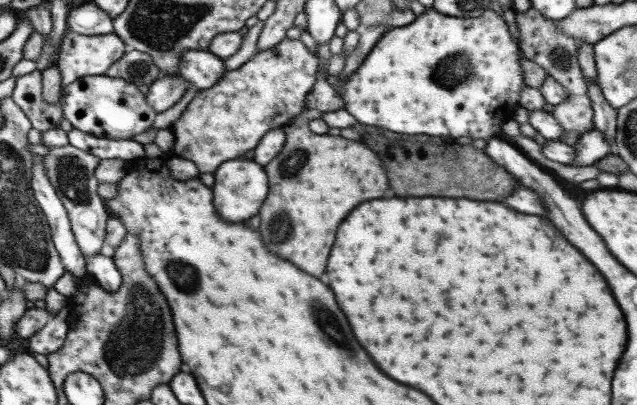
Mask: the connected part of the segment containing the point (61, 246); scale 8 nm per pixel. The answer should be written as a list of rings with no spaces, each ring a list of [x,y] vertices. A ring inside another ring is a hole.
[[[32,155],[30,166],[31,190],[49,225],[51,240],[62,266],[66,272],[81,279],[86,275],[85,261],[71,232],[66,210],[50,185],[40,156]]]

